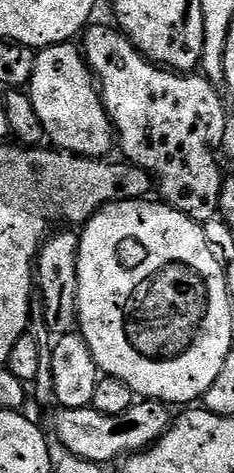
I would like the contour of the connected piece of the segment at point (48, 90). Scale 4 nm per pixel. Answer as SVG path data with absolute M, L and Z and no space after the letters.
M72 42L56 43L53 47L43 47L37 51L37 60L33 76L29 82L27 93L35 105L35 113L39 113L39 121L43 121L48 142L54 148L71 155L82 155L84 159L99 159L108 156L108 151L115 147L115 132L113 123L101 104L101 92L95 86L95 76L85 62L85 56L80 46Z

